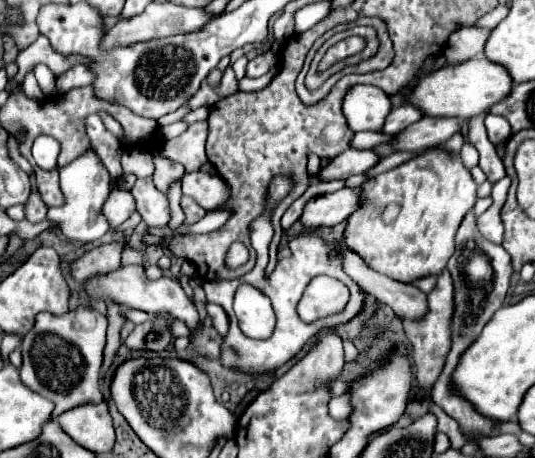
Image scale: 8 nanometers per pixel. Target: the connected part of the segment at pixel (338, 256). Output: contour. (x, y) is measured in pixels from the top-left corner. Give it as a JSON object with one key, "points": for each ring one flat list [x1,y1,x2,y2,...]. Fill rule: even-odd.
{"points":[[273,177,271,179,271,185,269,185,269,191,267,191,267,213,259,215,255,221,251,221,249,225,249,231,253,233,251,235,251,243,253,243,253,249,257,251,256,265,247,275,239,277,239,279,233,279,233,281,211,281,211,283,203,283,203,289,207,293,207,301,209,303,215,303,215,305,221,305,225,309,225,313,229,315,229,321,231,321,231,327,229,327,229,333,221,345,221,365,231,369,231,371,239,371,239,373,247,373,247,375,259,375,259,373,271,373,275,371,277,367,285,365,289,359,293,359,303,347,305,343,315,337,319,331,325,331,325,329,333,329,337,327,339,323,347,323,351,321,353,317,357,317,361,311,363,311,363,303,365,303,365,295,363,289,359,289,359,285,355,281,351,281,351,277,347,277,347,273,343,271,343,249,335,251,333,255,333,247,327,245,323,239,321,239,316,232,304,232,296,237,293,237,289,241,289,249,291,249,291,257,287,259,281,259,279,265,275,267,275,271,269,275,269,277,263,277,263,275,257,275,262,272,265,274,267,264,269,262,269,244,270,234,272,234,272,224,270,221,271,211,292,189,293,177],[317,275,329,275,329,277,335,277,339,281,343,281,349,289,351,289,351,299,345,307,345,311,341,315,333,315,333,317,327,317,327,319,319,319,315,323,303,323,297,315,297,303,305,291,305,287,309,285,309,281],[241,283,251,283,253,287,257,287,263,295,267,295,271,299,271,305,273,305,273,311,277,315,277,325,275,325,275,333,265,339,265,341,257,341,257,339,249,339,241,333,239,325,237,325,237,319,233,315,233,295,237,291,237,287]]}

